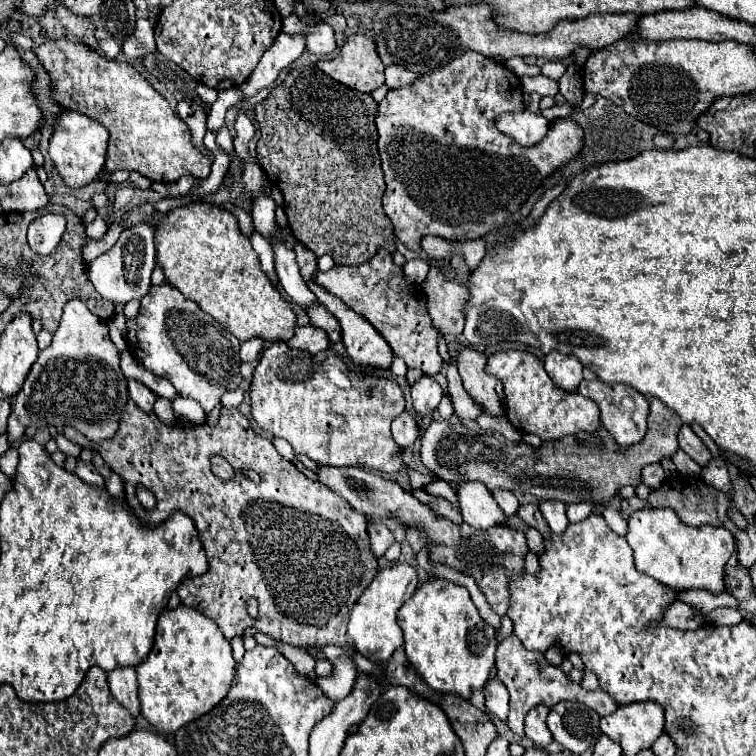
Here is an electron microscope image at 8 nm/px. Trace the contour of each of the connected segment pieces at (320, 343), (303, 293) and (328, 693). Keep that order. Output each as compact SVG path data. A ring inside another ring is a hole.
M307 325L307 327L297 327L295 329L295 335L287 341L291 347L295 349L301 349L301 351L307 351L311 355L319 353L319 351L325 351L329 349L331 341L329 341L329 335L323 331L323 329L317 329L313 325Z
M271 233L271 239L273 239L271 247L275 257L275 271L277 271L281 287L291 297L291 301L299 303L303 309L309 309L309 305L317 301L317 297L315 293L311 293L311 289L307 289L299 273L299 265L295 263L295 251L289 249L281 239L277 239L275 233Z
M343 655L341 659L337 659L333 663L331 675L317 677L315 683L329 701L337 703L343 697L347 697L347 693L351 693L351 689L355 685L355 677L357 677L357 665L353 663L351 655Z

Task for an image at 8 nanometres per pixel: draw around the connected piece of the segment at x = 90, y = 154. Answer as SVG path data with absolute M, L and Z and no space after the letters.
M79 111L61 113L59 125L55 127L55 133L51 137L49 155L53 159L53 165L61 173L65 185L69 185L73 189L83 187L101 173L101 169L105 167L107 141L109 141L109 131L99 121L87 117Z

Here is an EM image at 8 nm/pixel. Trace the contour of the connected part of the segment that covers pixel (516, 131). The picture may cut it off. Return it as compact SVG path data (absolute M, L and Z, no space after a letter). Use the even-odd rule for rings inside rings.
M529 109L517 113L503 113L501 117L495 119L495 125L501 133L507 133L523 147L541 141L549 129L549 121L539 113L531 113Z

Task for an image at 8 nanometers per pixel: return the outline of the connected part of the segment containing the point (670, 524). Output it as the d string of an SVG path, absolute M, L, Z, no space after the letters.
M645 507L633 511L629 517L629 529L625 535L635 555L635 567L641 573L663 581L675 589L707 589L711 593L723 593L723 569L735 551L735 539L725 527L691 527L685 525L673 509Z

